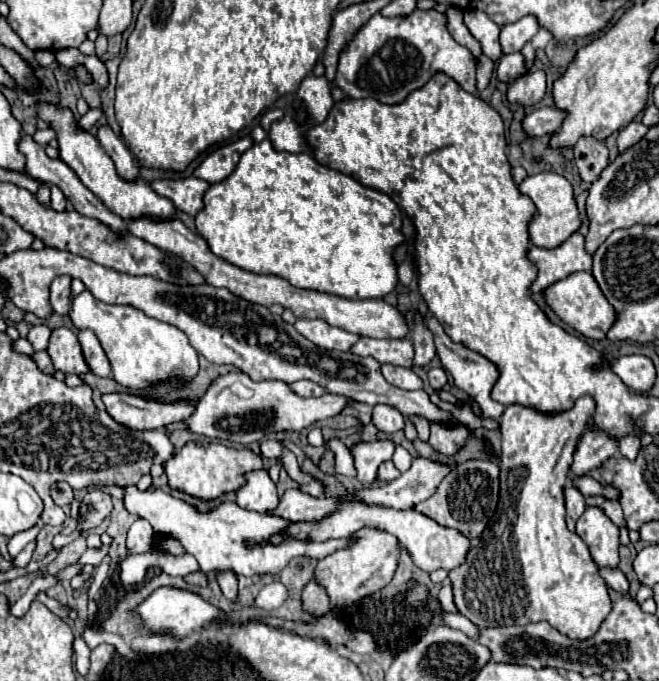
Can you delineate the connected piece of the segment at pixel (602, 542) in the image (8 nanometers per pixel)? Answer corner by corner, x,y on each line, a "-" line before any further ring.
588,506
576,522
576,534
586,542
598,566
618,566
618,526
598,506

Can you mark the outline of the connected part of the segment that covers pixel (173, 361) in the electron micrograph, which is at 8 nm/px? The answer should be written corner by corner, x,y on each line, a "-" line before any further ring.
82,292
72,300
72,322
78,330
94,330
112,364
114,380
132,392
172,380
188,384
198,374
198,352
190,346
188,336
132,306
108,306
90,292

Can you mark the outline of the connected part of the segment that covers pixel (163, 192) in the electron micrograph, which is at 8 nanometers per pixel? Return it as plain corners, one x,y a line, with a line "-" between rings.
192,176
182,180
158,180
158,182
152,182
152,188
160,196
166,196
168,200
172,200
180,212
196,216
204,208
202,198
206,188
210,188
210,184
206,180

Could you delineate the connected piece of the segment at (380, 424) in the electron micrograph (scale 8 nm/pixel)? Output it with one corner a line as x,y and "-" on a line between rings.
386,404
374,406
372,422
384,434
394,434
398,430
404,430
404,416
396,408
390,408

